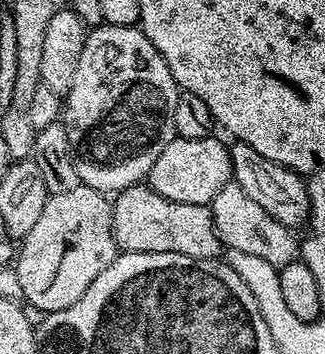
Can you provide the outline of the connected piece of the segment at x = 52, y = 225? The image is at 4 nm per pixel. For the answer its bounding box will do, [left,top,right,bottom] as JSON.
[16,185,119,313]

